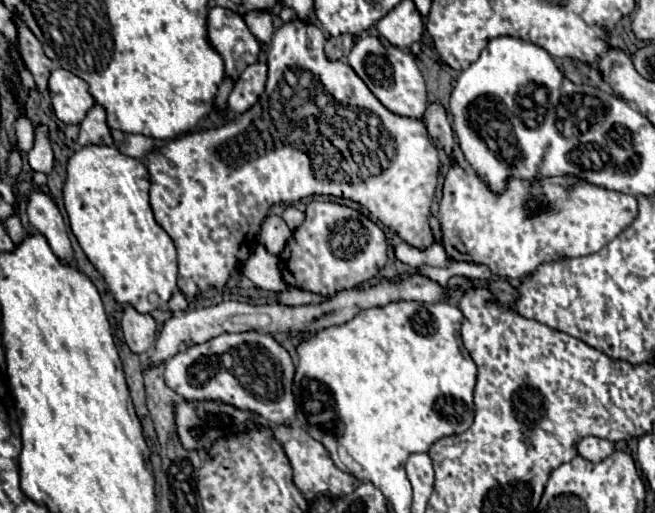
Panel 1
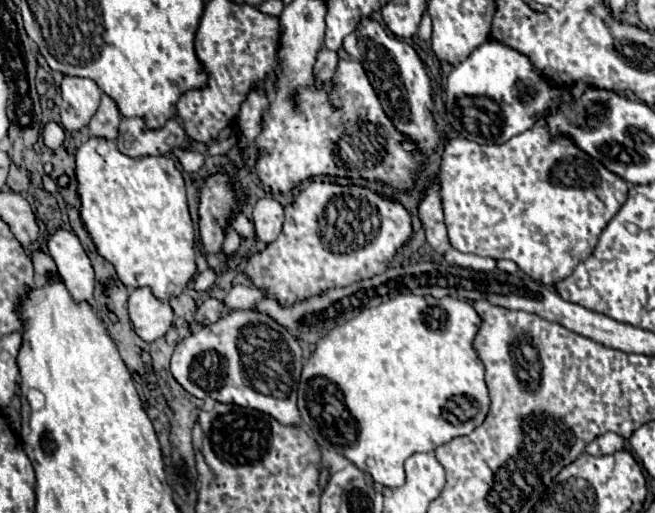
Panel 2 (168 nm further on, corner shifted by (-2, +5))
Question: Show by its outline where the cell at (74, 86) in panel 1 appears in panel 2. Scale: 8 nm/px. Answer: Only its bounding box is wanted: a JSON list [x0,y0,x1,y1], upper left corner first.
[60,75,102,131]

